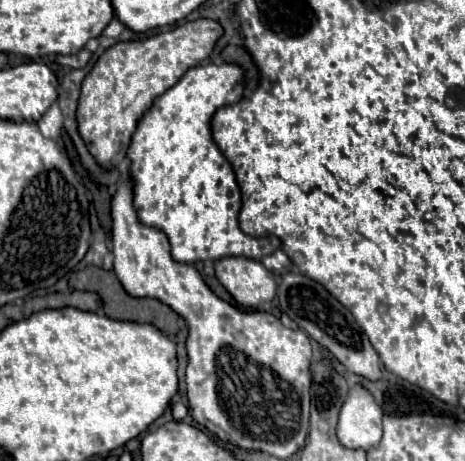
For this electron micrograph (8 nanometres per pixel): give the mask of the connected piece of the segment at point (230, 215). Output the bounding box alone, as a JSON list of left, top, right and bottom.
[126,63,264,263]

